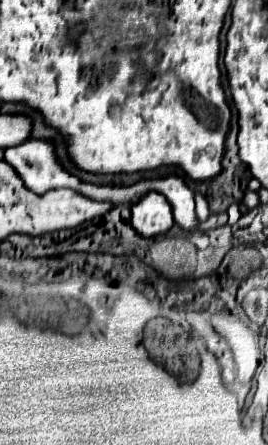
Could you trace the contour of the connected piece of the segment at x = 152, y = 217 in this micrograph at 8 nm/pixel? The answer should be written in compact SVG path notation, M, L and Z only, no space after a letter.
M147 193L131 207L131 227L145 239L165 233L171 225L171 205L159 193Z

